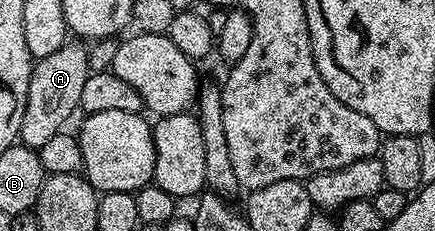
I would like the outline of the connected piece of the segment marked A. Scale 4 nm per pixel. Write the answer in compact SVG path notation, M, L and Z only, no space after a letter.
M62 51L40 58L34 64L33 78L29 80L29 90L25 96L25 114L21 120L20 144L28 149L41 150L43 143L51 135L66 128L65 120L77 109L81 96L85 93L85 80L89 77L89 57L85 53Z

